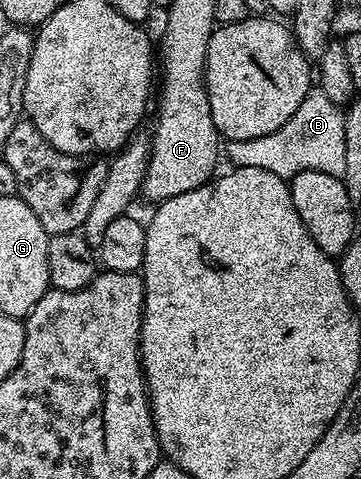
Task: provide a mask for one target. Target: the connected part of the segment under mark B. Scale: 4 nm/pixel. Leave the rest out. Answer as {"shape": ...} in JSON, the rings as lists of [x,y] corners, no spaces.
{"shape":[[[320,88],[310,89],[309,94],[299,104],[295,111],[295,116],[283,124],[283,128],[275,128],[275,132],[267,136],[259,136],[255,140],[235,140],[234,142],[226,141],[223,146],[224,157],[229,157],[233,161],[234,167],[242,166],[243,168],[263,168],[263,172],[275,172],[275,176],[291,180],[299,172],[304,170],[324,170],[325,150],[344,151],[345,148],[345,110],[338,103],[333,102],[324,94]]]}

